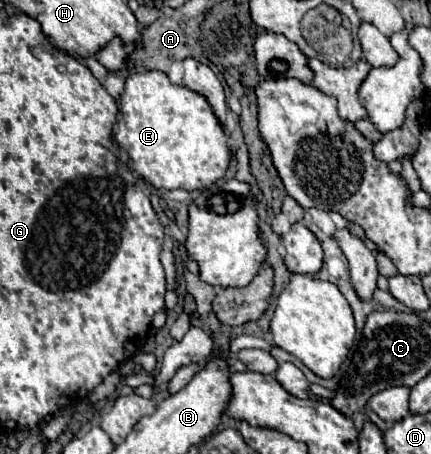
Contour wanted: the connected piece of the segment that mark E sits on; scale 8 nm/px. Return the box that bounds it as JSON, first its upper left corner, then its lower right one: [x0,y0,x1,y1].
[114,71,230,191]

